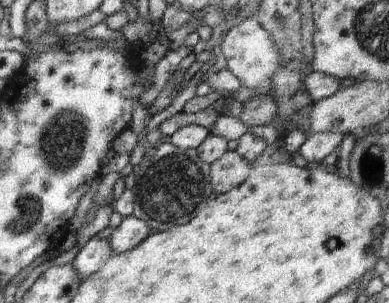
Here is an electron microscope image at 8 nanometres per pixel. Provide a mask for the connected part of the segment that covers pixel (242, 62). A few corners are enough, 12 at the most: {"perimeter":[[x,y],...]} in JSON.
{"perimeter":[[229,28],[220,45],[224,67],[255,89],[281,63],[267,31]]}

